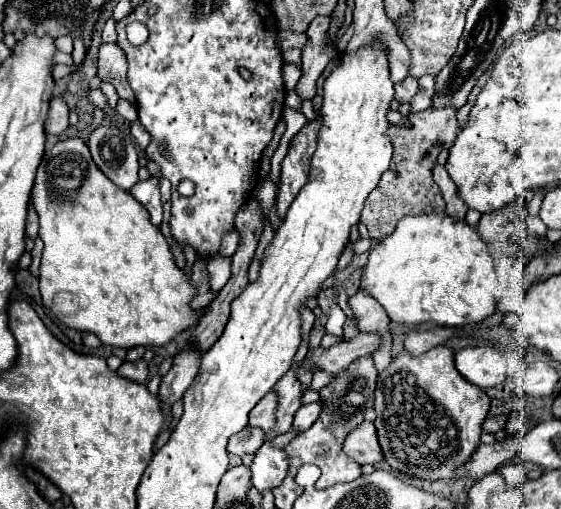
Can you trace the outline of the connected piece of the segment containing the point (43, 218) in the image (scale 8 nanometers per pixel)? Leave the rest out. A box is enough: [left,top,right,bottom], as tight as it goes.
[32,139,198,349]

